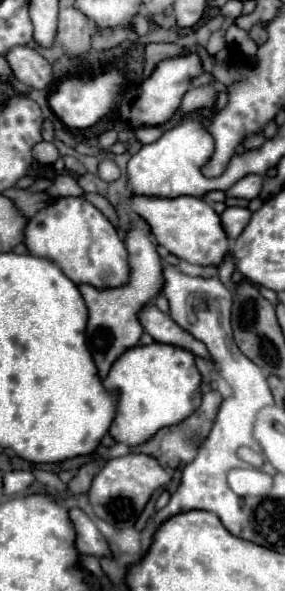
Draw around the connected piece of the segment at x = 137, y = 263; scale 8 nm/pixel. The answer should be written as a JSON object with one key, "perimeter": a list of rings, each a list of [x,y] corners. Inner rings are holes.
{"perimeter":[[[139,222],[139,226],[131,228],[131,232],[125,236],[125,246],[129,252],[129,266],[131,266],[131,280],[127,286],[121,288],[107,288],[97,290],[93,286],[79,286],[79,292],[87,304],[89,310],[89,322],[87,322],[87,348],[93,356],[93,362],[97,366],[99,378],[105,380],[109,374],[113,362],[129,348],[139,344],[139,338],[143,334],[143,328],[137,320],[137,312],[143,304],[151,302],[155,294],[159,294],[163,276],[161,276],[161,258],[157,254],[155,244],[149,238],[149,226],[145,222]]]}

